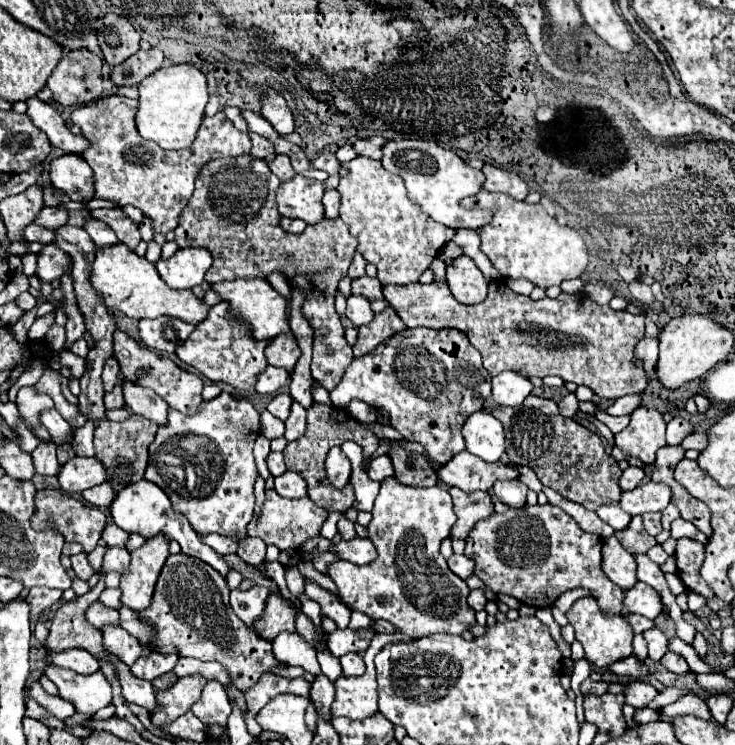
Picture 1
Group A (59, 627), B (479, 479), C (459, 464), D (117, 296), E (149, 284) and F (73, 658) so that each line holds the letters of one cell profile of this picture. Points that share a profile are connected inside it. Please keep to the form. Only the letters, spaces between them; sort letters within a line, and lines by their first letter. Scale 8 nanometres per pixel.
A
B C
D E
F

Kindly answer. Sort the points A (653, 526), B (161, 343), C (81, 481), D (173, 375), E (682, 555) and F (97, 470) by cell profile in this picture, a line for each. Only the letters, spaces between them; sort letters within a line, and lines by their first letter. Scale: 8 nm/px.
A
B
C F
D
E

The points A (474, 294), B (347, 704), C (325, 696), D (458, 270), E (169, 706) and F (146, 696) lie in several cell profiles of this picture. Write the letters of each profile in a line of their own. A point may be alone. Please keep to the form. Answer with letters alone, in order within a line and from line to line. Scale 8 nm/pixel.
A D
B
C
E
F

